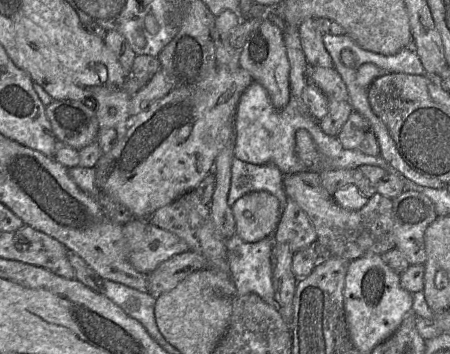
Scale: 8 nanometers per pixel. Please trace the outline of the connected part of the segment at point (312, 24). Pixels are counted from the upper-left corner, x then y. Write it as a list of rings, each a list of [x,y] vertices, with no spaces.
[[[309,18],[298,27],[301,46],[309,67],[332,68],[332,58],[323,44],[323,33],[318,19]]]

